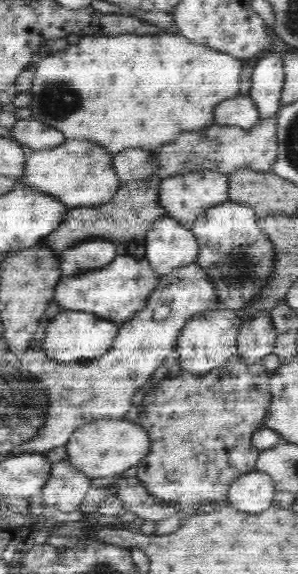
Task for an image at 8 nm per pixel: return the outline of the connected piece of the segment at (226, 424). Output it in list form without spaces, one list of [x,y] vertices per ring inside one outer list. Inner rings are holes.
[[[236,353],[236,392],[234,392],[234,372],[212,368],[212,372],[195,374],[185,368],[171,378],[160,380],[147,393],[139,407],[137,420],[150,433],[150,452],[137,464],[137,477],[158,504],[178,511],[195,511],[205,501],[222,504],[230,485],[242,474],[255,470],[261,450],[252,442],[254,434],[264,427],[265,418],[272,402],[270,392],[270,372],[264,367],[263,359],[252,364],[246,363]],[[226,384],[226,390],[216,390],[214,386]]]

